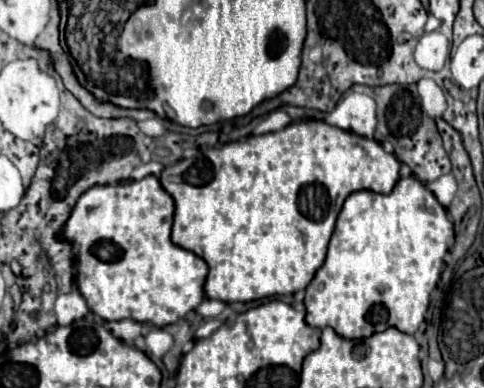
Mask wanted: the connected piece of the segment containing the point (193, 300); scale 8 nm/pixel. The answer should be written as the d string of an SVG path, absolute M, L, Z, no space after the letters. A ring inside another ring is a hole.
M156 176L122 182L114 186L92 186L86 190L72 210L64 226L64 238L74 244L78 262L78 290L86 298L92 312L104 320L136 320L154 326L168 326L184 318L206 298L204 280L208 264L190 250L184 250L170 240L174 216L174 200L162 188Z

